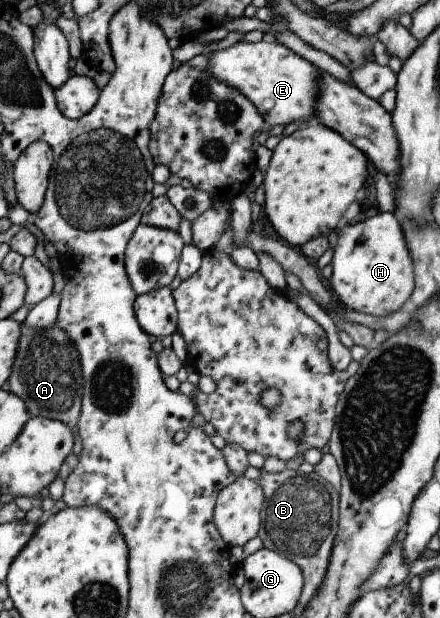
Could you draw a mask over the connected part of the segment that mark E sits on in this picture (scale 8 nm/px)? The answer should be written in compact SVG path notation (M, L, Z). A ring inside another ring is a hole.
M264 37L256 43L241 40L209 55L204 71L222 83L239 89L270 128L275 124L287 126L291 122L300 122L300 127L311 122L319 123L314 111L318 68L273 38Z

